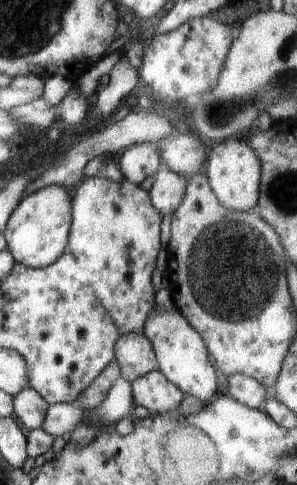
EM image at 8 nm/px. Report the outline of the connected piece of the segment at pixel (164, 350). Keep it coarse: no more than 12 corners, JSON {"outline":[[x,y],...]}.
{"outline":[[155,308],[143,334],[157,369],[185,396],[218,394],[200,333],[175,309]]}

